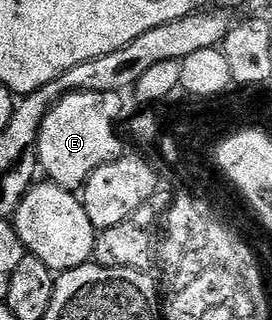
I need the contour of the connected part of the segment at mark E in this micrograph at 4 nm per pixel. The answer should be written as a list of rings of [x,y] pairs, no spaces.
[[[70,93],[47,112],[35,150],[39,153],[39,169],[47,172],[52,186],[82,190],[97,167],[105,167],[105,163],[124,156],[124,138],[115,134],[115,120],[123,113],[123,99],[117,93]]]

